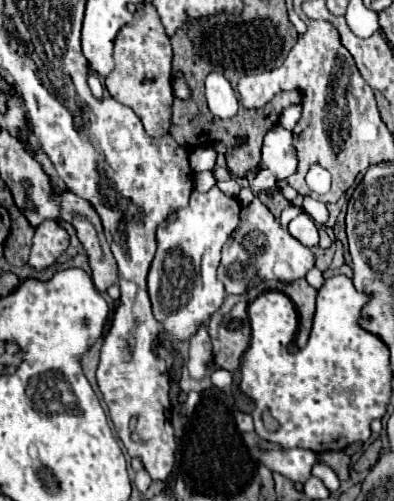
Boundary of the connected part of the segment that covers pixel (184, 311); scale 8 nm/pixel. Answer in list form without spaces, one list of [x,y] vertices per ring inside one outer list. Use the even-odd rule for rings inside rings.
[[[210,189],[208,193],[194,191],[190,195],[190,203],[184,209],[170,215],[164,221],[164,231],[156,233],[158,251],[148,273],[148,293],[156,319],[162,323],[162,327],[172,339],[190,339],[192,333],[198,329],[198,325],[206,323],[210,315],[222,305],[226,291],[218,281],[216,269],[220,261],[220,249],[238,225],[238,213],[240,213],[240,201],[236,197],[224,195],[220,189]]]

